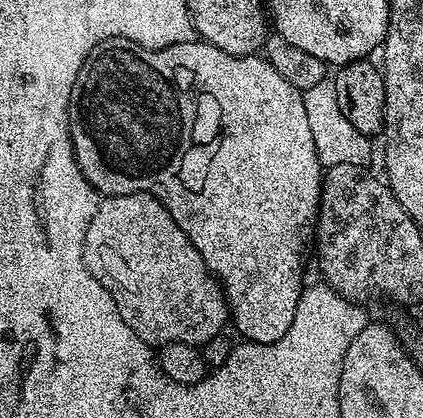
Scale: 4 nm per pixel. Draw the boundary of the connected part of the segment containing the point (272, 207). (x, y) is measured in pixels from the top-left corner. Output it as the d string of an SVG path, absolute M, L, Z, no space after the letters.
M108 38L106 42L100 42L95 49L85 58L83 68L79 68L79 76L75 80L75 88L71 92L71 100L69 101L69 139L73 142L73 151L75 152L75 160L79 164L79 168L83 172L85 179L91 183L98 192L98 195L108 196L110 194L150 194L155 196L165 205L167 212L171 216L171 220L175 220L175 224L179 228L183 228L183 232L191 240L191 244L195 244L195 248L199 252L199 256L203 256L203 260L207 264L209 273L213 275L221 284L221 290L225 293L225 301L229 303L229 317L231 326L234 326L242 335L240 336L246 342L258 342L259 344L271 345L272 342L279 340L287 328L291 326L291 322L295 317L296 305L299 304L301 291L303 289L303 281L301 277L305 274L305 249L310 249L311 239L315 234L317 224L317 210L321 207L321 179L323 177L323 167L319 156L315 152L315 140L311 140L311 128L307 121L307 112L303 108L303 93L297 90L291 84L287 84L287 80L283 80L283 76L279 76L279 72L275 72L275 68L271 68L271 64L263 56L246 56L236 58L234 54L223 52L217 46L204 40L194 40L192 42L184 42L183 44L175 44L168 46L162 50L148 50L139 44L135 44L130 38Z

